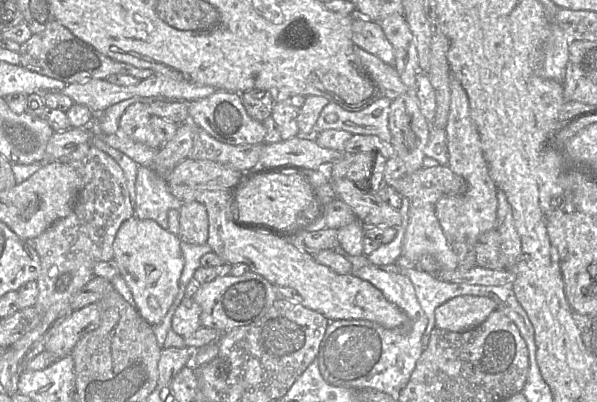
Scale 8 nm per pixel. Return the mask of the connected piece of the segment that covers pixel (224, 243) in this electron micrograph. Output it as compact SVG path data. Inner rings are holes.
M169 185L170 192L183 204L199 202L206 207L209 231L207 244L212 252L231 265L245 264L251 272L269 281L279 297L286 298L324 315L329 321L364 319L387 329L410 330L410 319L370 282L353 274L337 274L318 263L314 256L296 248L287 240L264 231L254 231L235 225L228 212L227 190L198 189L189 185Z

